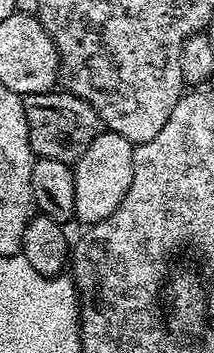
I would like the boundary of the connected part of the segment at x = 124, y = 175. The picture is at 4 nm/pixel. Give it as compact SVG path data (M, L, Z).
M105 130L91 140L91 148L83 152L83 156L73 166L75 180L75 218L76 221L92 224L99 220L107 220L119 204L123 204L123 196L127 196L127 188L131 188L133 175L134 143L128 142L113 130Z

